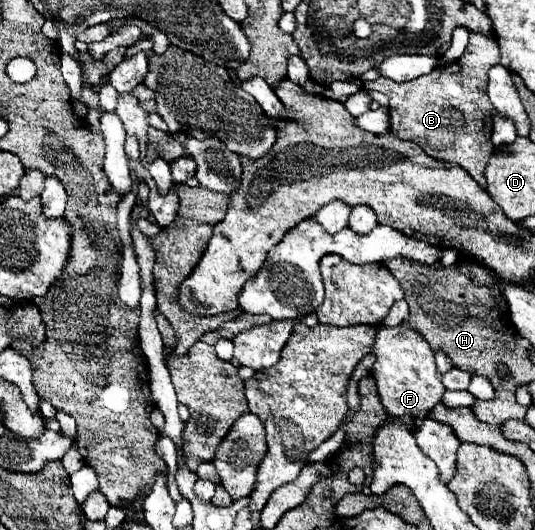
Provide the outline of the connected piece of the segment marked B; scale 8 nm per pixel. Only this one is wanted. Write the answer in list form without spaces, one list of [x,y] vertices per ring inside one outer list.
[[[469,34],[469,46],[465,54],[449,64],[437,66],[431,74],[415,78],[411,82],[391,82],[389,78],[377,78],[363,82],[363,88],[383,92],[389,98],[391,132],[403,140],[417,142],[427,154],[443,162],[459,164],[465,168],[479,186],[485,188],[485,164],[491,158],[493,142],[493,106],[487,98],[487,72],[499,64],[499,46],[495,46],[493,34]]]

